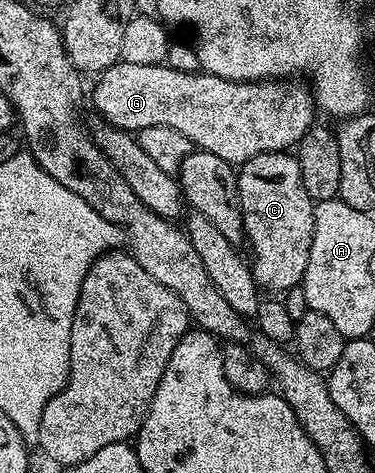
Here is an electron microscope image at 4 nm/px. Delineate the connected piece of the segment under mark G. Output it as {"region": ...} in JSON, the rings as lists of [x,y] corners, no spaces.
{"region":[[[125,61],[116,62],[110,68],[105,69],[101,75],[97,78],[97,85],[94,89],[92,99],[95,107],[98,109],[99,116],[103,117],[103,120],[109,124],[118,126],[120,129],[125,129],[131,133],[137,133],[146,127],[171,127],[176,131],[179,131],[186,138],[190,139],[195,148],[204,149],[210,154],[218,156],[220,159],[224,159],[230,162],[234,167],[238,167],[245,162],[253,158],[254,155],[260,155],[264,153],[285,152],[295,148],[295,145],[301,141],[302,135],[310,128],[312,124],[315,124],[316,117],[314,117],[314,111],[316,112],[315,98],[311,94],[311,90],[304,84],[298,85],[295,81],[277,81],[269,79],[266,81],[232,81],[228,79],[222,79],[221,77],[214,76],[212,73],[205,73],[203,71],[197,71],[195,73],[184,73],[177,69],[172,69],[167,65],[152,65],[152,64],[136,64],[126,63]]]}

